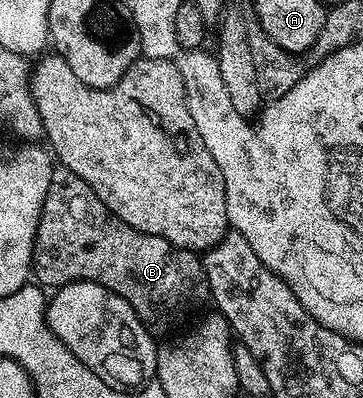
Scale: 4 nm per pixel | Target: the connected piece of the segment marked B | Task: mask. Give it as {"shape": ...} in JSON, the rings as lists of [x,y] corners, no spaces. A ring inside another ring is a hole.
{"shape":[[[58,166],[55,167],[52,174],[52,182],[48,182],[48,194],[44,198],[44,206],[40,214],[40,222],[36,230],[36,238],[34,239],[34,258],[32,261],[32,276],[35,281],[43,289],[57,290],[63,288],[66,284],[71,284],[77,280],[84,282],[96,282],[100,286],[104,286],[108,290],[112,290],[116,294],[120,294],[120,298],[124,298],[124,302],[128,302],[128,306],[132,306],[132,310],[136,310],[136,314],[140,318],[140,322],[150,331],[151,336],[155,338],[166,338],[171,335],[169,333],[173,328],[178,328],[202,303],[207,303],[208,289],[206,287],[206,275],[204,274],[204,266],[200,259],[199,253],[190,252],[186,248],[177,248],[172,242],[168,242],[159,236],[152,234],[144,234],[140,230],[136,230],[132,226],[128,226],[120,218],[116,218],[116,214],[112,214],[108,210],[108,206],[104,206],[104,202],[100,202],[100,198],[96,198],[96,194],[92,190],[92,186],[88,186],[88,182],[84,182],[84,178],[80,178],[76,174],[72,174],[72,170]]]}

